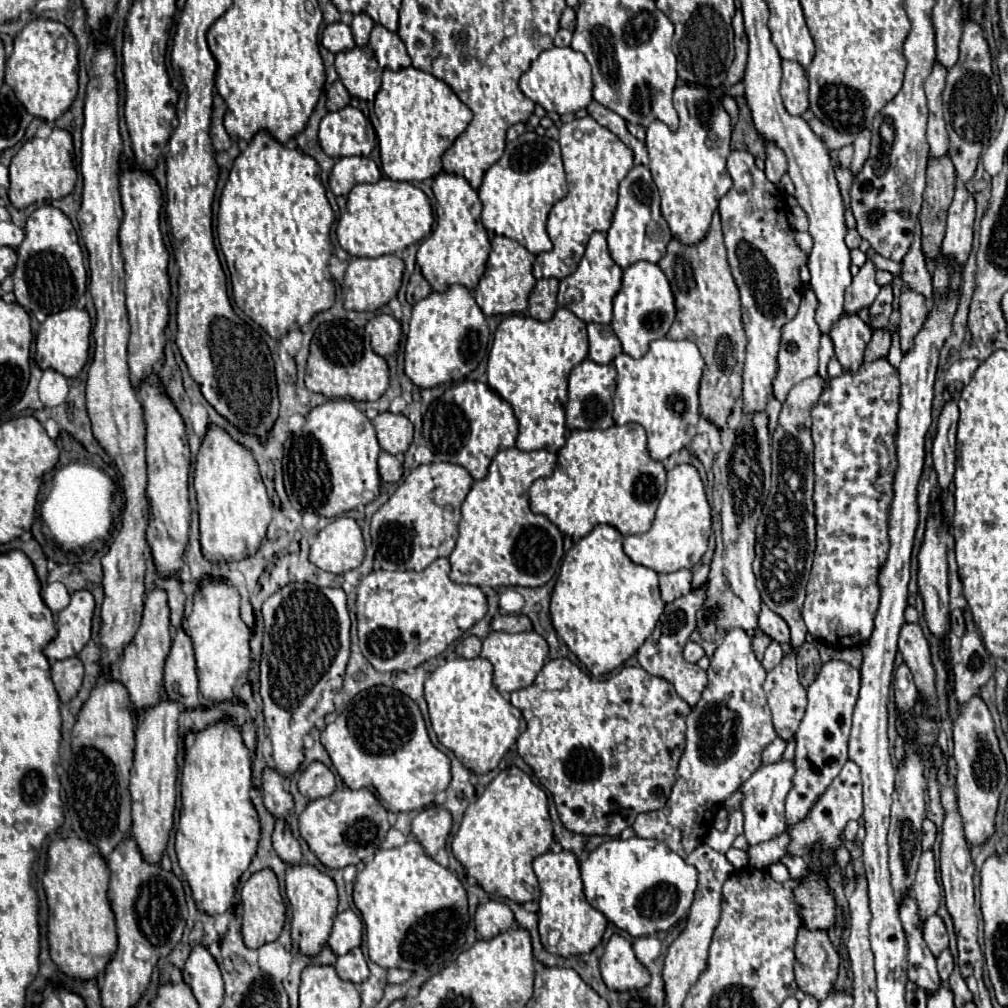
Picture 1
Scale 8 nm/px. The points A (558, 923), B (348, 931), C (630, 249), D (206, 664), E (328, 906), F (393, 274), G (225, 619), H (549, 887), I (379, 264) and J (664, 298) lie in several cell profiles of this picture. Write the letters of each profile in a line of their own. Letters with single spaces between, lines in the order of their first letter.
A H
B
C
D G
E
F I
J

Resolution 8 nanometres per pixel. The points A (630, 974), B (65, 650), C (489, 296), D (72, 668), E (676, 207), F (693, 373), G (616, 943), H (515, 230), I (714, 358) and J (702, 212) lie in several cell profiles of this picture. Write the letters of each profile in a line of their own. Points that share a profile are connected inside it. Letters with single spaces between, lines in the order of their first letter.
A G
B
C
D
E J
F
H
I

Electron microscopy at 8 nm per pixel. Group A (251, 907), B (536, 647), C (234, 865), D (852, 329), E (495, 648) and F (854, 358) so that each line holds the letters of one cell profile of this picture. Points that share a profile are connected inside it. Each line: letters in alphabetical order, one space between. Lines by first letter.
A
B E
C
D F

